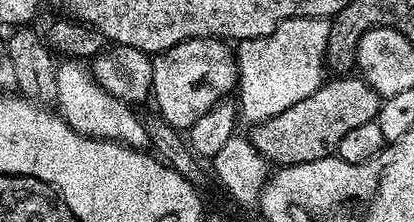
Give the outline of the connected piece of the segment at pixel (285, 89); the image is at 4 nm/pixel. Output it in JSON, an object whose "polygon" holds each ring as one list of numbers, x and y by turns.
{"polygon":[[324,17,322,19,286,19,284,23,279,23,277,29,273,29,273,33,262,35,256,39,241,39,238,40,237,47,237,62,238,62,238,84,237,84,237,103,241,108,241,115,248,119,248,124,254,125,263,122,266,119,273,117,289,109,297,101,302,101,309,96,316,89,322,86,325,82,325,53,327,52,327,42,329,41,329,29,331,28,330,18]]}

